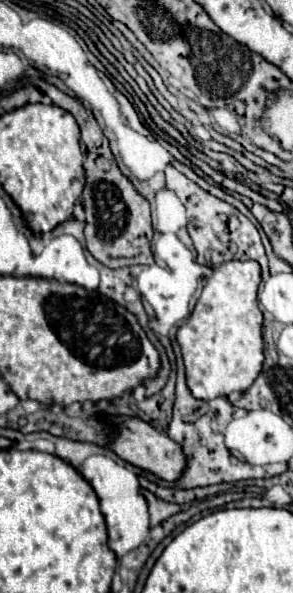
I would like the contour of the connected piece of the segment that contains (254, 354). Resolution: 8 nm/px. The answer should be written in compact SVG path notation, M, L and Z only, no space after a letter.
M231 260L213 270L213 276L207 280L189 320L179 326L177 342L185 362L185 378L187 388L199 400L213 400L217 396L227 396L231 392L245 392L255 376L259 376L263 368L263 338L261 324L263 314L257 306L257 288L261 282L261 266L255 260Z

